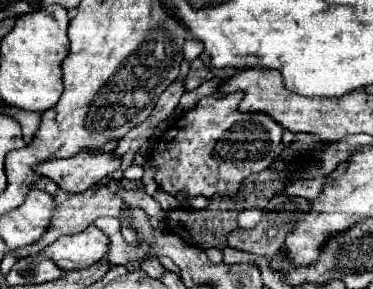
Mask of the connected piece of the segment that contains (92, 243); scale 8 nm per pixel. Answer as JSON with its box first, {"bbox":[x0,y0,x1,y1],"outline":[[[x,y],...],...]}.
{"bbox":[40,225,108,271],"outline":[[[90,225],[80,233],[62,235],[54,243],[46,245],[40,253],[52,259],[62,271],[82,269],[100,261],[108,251],[108,237],[96,227]]]}

